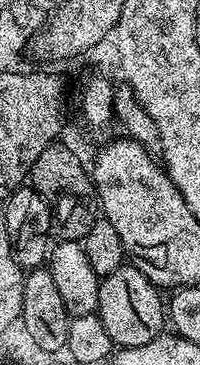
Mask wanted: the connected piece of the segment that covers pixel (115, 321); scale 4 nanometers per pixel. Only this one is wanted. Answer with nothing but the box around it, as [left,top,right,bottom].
[96,263,168,347]

